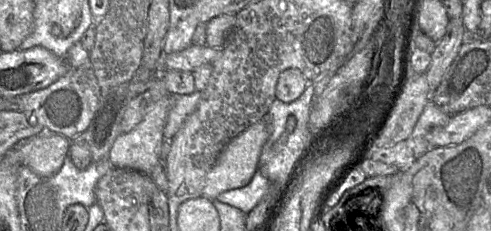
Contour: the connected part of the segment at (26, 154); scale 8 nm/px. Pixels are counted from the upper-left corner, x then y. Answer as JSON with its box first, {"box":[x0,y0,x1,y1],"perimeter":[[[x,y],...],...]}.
{"box":[20,130,70,177],"perimeter":[[[44,130],[22,142],[20,164],[41,177],[55,175],[69,155],[70,140],[55,132]]]}

